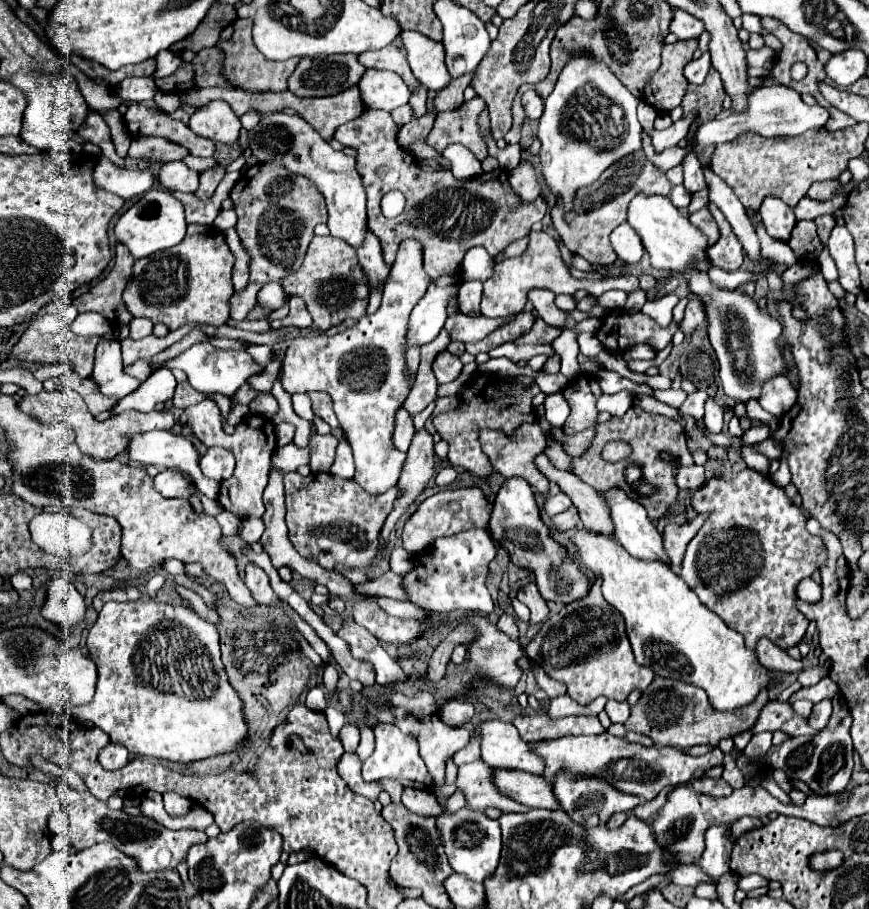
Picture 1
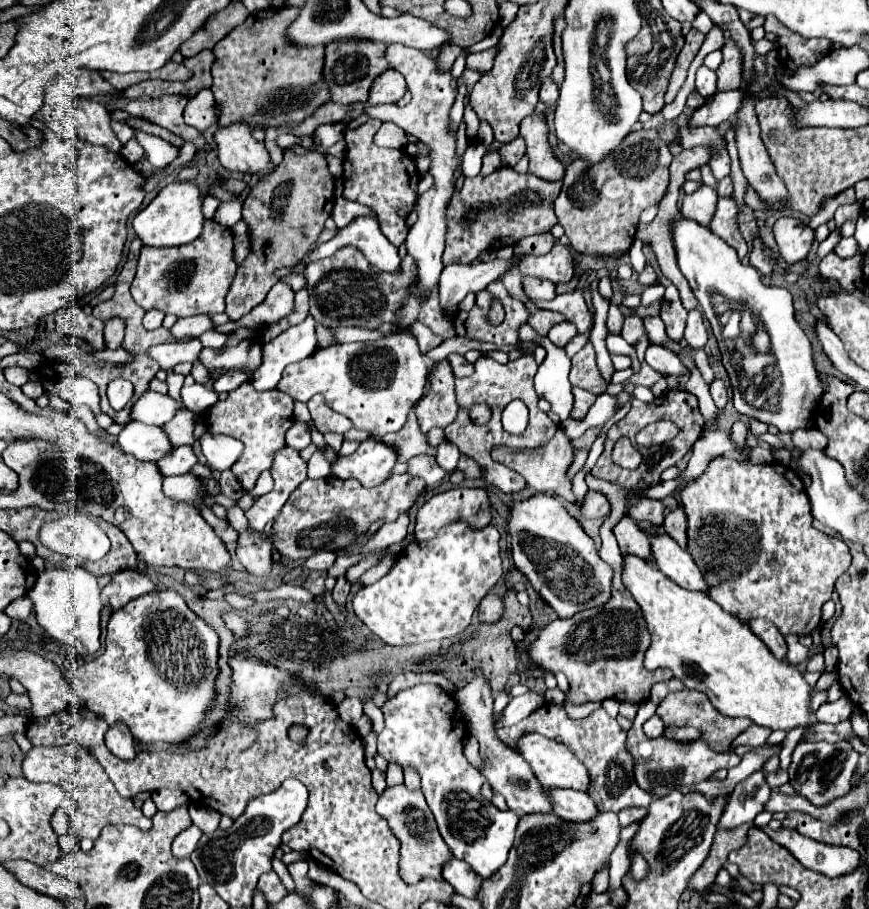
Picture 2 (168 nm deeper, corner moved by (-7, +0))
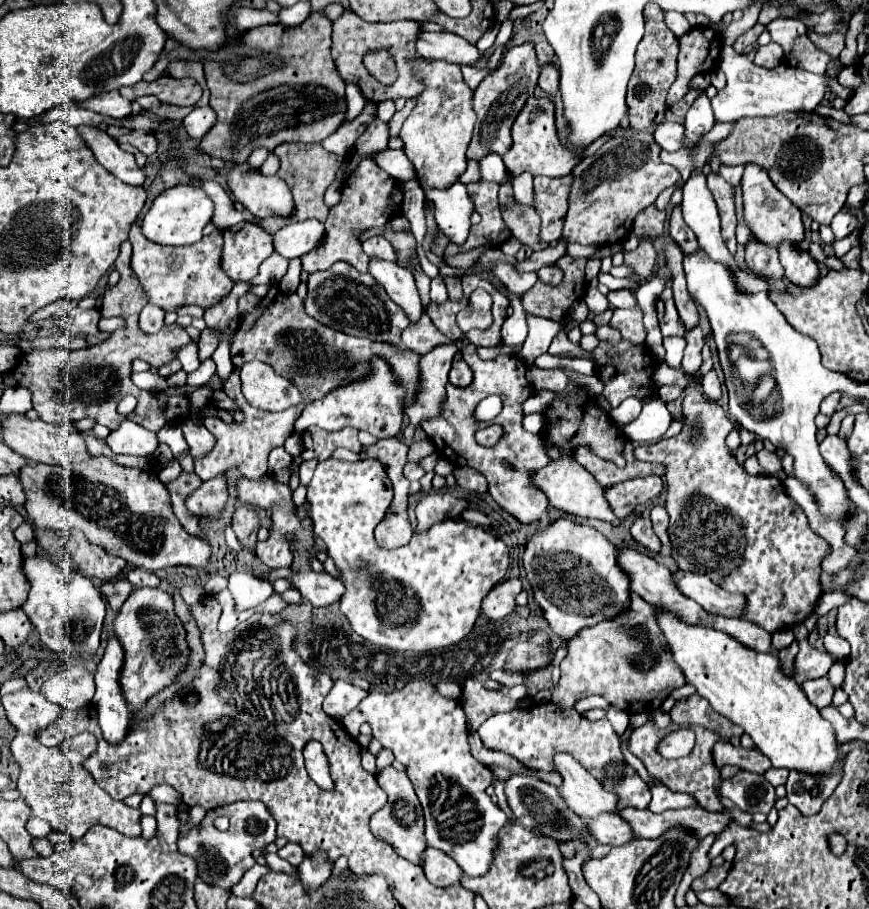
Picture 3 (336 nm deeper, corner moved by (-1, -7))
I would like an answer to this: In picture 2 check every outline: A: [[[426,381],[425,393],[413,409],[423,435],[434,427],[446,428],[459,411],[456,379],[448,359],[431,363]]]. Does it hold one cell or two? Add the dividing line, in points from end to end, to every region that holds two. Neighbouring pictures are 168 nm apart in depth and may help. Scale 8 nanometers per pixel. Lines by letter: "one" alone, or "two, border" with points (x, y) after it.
A: one

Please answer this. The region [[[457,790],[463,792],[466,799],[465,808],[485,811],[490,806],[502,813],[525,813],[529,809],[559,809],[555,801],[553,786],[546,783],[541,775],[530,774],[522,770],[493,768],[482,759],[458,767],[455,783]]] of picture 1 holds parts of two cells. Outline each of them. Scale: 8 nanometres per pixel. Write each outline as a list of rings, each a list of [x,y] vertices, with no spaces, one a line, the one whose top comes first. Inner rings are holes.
[[[480,758],[458,767],[454,784],[464,794],[465,808],[485,811],[491,806],[502,813],[528,812],[528,806],[515,802],[497,790],[493,783],[493,770],[492,766],[488,766]]]
[[[495,768],[493,783],[501,794],[528,806],[528,809],[559,809],[558,801],[555,801],[553,786],[546,783],[541,775],[522,770]]]

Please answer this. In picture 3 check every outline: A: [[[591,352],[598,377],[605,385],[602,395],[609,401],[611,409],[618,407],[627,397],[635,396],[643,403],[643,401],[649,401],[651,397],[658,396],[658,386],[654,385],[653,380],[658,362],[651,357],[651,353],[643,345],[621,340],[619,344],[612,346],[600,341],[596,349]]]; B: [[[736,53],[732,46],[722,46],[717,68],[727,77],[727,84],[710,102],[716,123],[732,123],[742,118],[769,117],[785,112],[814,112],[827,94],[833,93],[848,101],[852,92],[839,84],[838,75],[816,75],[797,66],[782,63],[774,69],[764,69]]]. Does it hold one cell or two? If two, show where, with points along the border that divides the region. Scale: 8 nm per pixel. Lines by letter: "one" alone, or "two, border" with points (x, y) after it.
A: one
B: one

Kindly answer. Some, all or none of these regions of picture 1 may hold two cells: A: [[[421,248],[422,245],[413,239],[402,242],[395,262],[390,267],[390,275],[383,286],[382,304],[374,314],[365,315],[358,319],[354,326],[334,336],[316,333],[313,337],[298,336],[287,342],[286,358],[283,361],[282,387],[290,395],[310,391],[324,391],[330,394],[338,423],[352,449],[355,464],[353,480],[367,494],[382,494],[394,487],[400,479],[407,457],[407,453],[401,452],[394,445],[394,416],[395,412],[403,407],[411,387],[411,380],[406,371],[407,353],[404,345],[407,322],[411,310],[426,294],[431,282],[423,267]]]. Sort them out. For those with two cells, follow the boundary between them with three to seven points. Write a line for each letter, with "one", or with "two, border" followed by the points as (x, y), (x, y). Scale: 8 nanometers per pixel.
A: one

